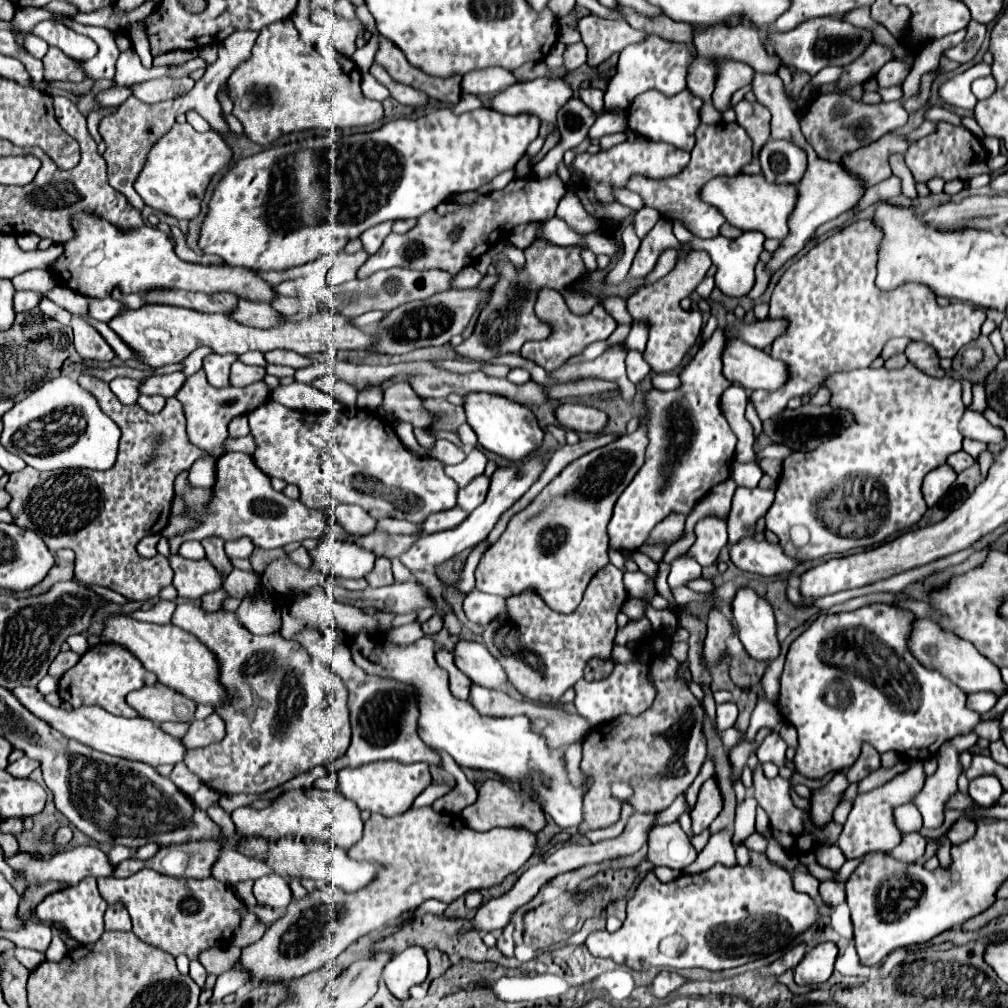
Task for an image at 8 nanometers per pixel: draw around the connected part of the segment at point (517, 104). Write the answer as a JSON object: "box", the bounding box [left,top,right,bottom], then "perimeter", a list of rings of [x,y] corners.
{"box":[491,78,573,124],"perimeter":[[[537,78],[531,82],[517,82],[499,92],[491,100],[491,108],[503,114],[535,112],[543,122],[555,124],[557,108],[573,96],[571,86],[565,80]]]}

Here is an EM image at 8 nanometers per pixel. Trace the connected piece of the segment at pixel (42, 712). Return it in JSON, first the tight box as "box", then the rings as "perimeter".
{"box":[13,688,185,766],"perimeter":[[[15,688],[13,690],[15,698],[39,720],[47,722],[53,730],[61,732],[63,736],[77,740],[85,746],[91,746],[99,752],[117,756],[117,758],[127,758],[127,760],[137,760],[137,762],[145,762],[149,766],[159,766],[159,764],[177,764],[183,760],[185,756],[185,748],[181,744],[181,740],[165,734],[153,720],[147,718],[119,718],[109,714],[107,710],[103,710],[101,706],[79,706],[79,708],[55,708],[51,706],[45,696],[37,690],[37,688]]]}

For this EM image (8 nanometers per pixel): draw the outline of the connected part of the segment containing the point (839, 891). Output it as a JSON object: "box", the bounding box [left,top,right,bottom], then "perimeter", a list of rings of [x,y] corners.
{"box":[819,880,845,906],"perimeter":[[[825,880],[825,882],[821,882],[819,892],[821,892],[821,898],[823,898],[823,902],[825,902],[827,906],[837,906],[837,904],[845,902],[843,886],[835,884],[833,880]]]}

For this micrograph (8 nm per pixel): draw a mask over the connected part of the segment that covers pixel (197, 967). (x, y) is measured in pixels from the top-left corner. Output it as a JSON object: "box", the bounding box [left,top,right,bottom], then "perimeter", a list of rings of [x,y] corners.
{"box":[189,960,207,986],"perimeter":[[[193,960],[193,962],[191,962],[189,976],[197,982],[197,986],[203,986],[203,984],[205,984],[205,978],[207,978],[207,972],[205,972],[205,968],[203,968],[197,960]]]}

